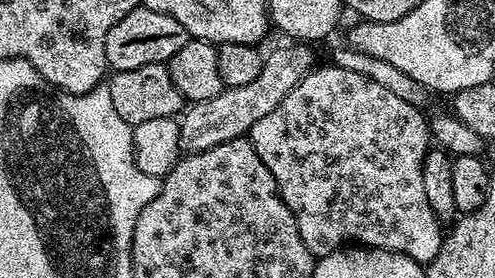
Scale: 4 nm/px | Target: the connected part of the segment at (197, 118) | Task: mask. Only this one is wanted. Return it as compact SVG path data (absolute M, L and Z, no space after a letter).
M293 42L288 46L290 48L277 48L273 53L268 53L263 62L263 70L259 70L259 74L252 82L247 82L247 86L225 88L215 98L190 103L184 109L179 120L182 153L211 150L211 146L242 139L253 129L253 124L259 122L259 118L271 114L271 110L279 106L281 99L315 67L313 52L309 49L312 47L301 42Z

